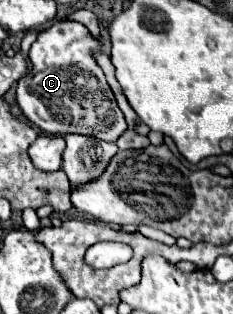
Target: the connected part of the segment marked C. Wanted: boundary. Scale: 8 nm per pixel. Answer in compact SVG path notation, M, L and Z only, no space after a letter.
M56 20L50 28L38 32L36 42L32 44L32 70L18 80L16 104L20 106L22 114L48 136L86 134L104 142L116 142L120 134L124 134L126 120L116 104L102 68L98 68L94 62L94 50L102 50L102 40L94 38L86 26L74 20Z

